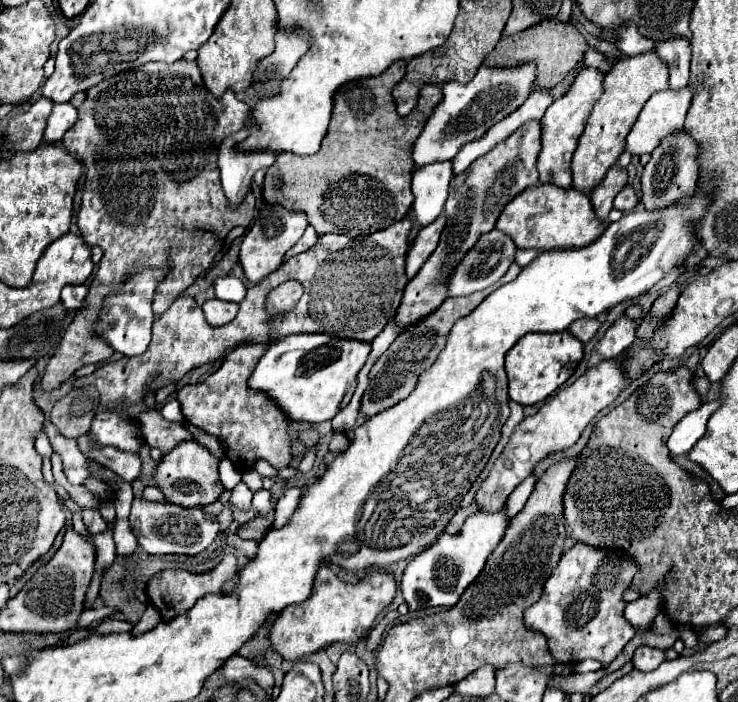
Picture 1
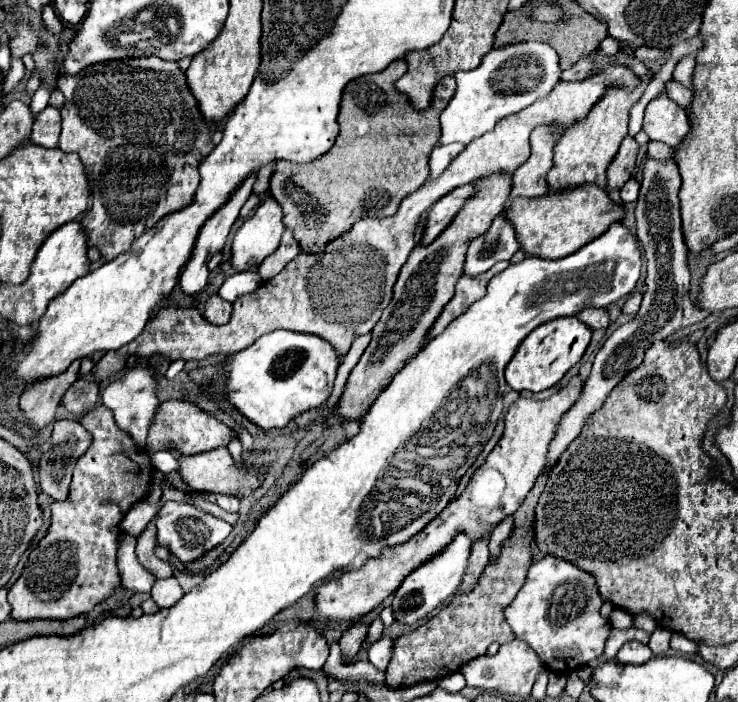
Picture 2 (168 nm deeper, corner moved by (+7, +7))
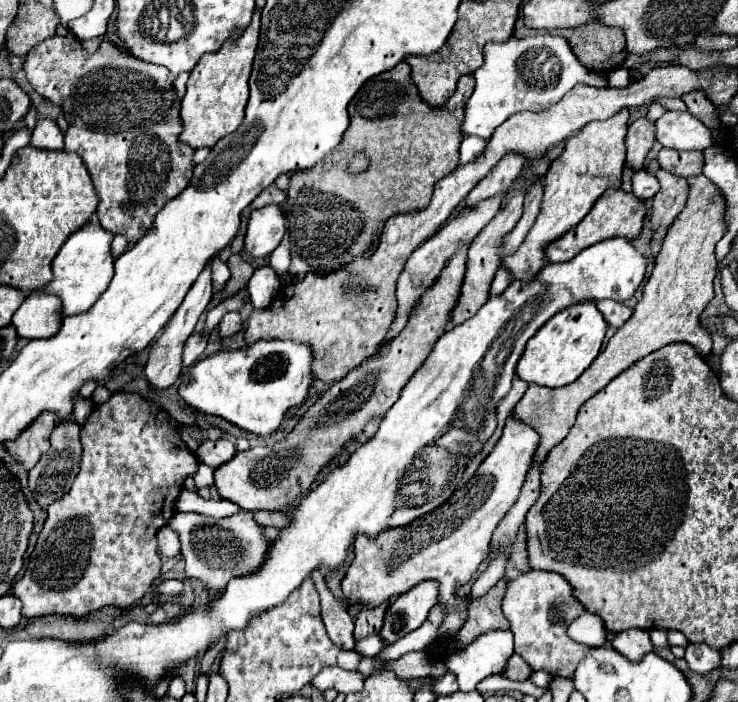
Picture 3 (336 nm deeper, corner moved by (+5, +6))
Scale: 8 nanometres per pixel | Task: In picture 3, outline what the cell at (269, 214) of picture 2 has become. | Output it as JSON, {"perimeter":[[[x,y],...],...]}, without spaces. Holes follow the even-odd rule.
{"perimeter":[[[266,205],[262,209],[254,209],[248,219],[244,251],[250,257],[268,257],[280,245],[284,233],[286,233],[286,221],[278,205]]]}

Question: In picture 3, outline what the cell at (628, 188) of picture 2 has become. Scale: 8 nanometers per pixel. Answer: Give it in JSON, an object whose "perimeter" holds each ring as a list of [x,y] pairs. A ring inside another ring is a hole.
{"perimeter":[[[640,169],[640,171],[634,173],[634,177],[632,177],[632,193],[634,193],[638,199],[646,201],[646,199],[654,197],[656,191],[658,191],[658,181],[656,181],[654,175],[650,175],[650,173],[644,171],[644,169]]]}

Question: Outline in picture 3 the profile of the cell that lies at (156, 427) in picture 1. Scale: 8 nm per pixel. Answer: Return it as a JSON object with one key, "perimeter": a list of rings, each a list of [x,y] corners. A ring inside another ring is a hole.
{"perimeter":[[[218,439],[218,441],[204,441],[204,443],[198,447],[196,457],[198,457],[198,461],[202,461],[202,463],[206,463],[208,467],[216,469],[218,465],[226,463],[228,459],[232,459],[234,453],[236,453],[236,449],[234,449],[232,441],[228,441],[228,439]]]}

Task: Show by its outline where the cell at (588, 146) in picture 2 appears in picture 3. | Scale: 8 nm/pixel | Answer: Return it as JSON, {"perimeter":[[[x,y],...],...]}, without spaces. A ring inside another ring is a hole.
{"perimeter":[[[624,107],[606,121],[590,121],[580,133],[566,141],[560,157],[550,163],[550,169],[544,177],[544,199],[536,223],[532,225],[526,241],[518,247],[518,251],[504,259],[504,267],[512,273],[514,279],[526,281],[534,277],[548,263],[544,257],[544,247],[576,227],[606,189],[620,189],[626,157],[624,139],[628,131],[628,117],[630,113]]]}

